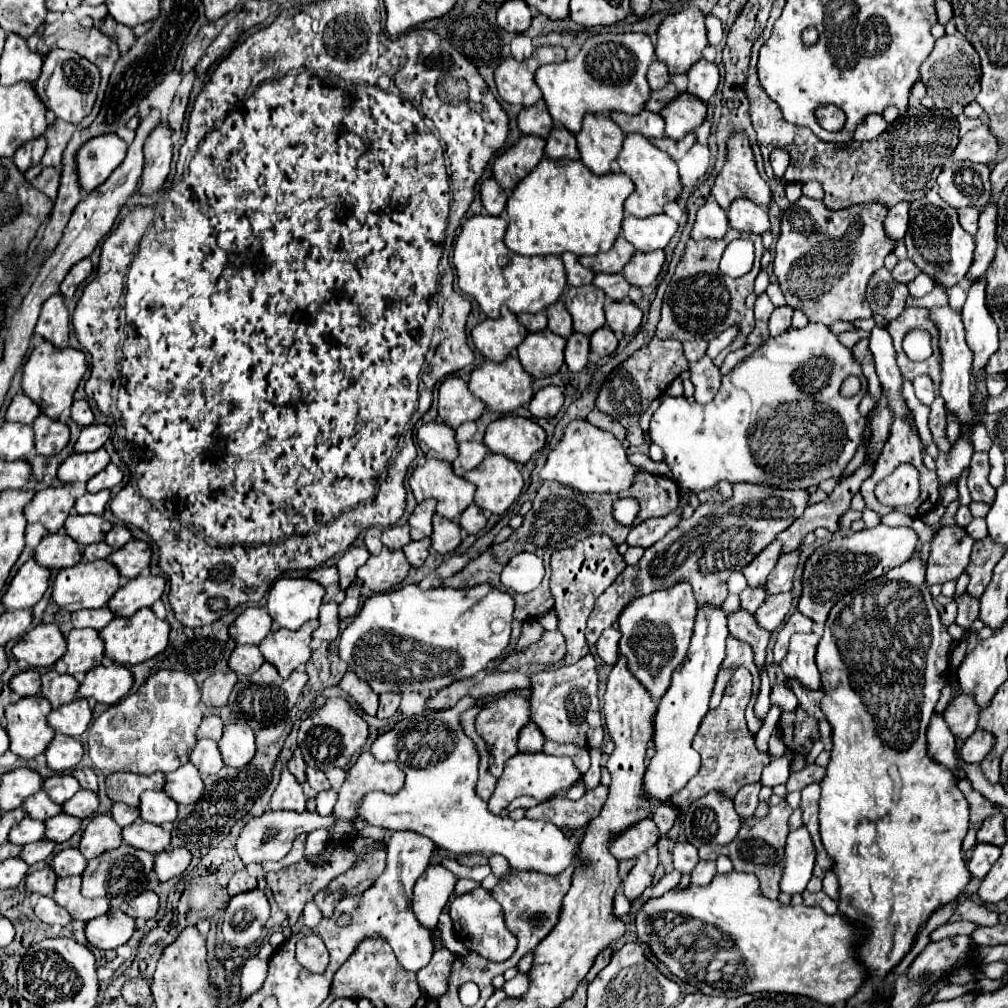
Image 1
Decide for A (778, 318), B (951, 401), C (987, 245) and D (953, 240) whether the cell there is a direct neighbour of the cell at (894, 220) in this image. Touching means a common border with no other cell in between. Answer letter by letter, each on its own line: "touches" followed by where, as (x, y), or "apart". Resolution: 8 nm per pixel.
A: apart
B: apart
C: apart
D: touches (908, 220)

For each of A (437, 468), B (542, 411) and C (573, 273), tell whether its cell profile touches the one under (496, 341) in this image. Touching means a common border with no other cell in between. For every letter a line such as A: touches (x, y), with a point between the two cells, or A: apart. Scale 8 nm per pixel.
A: apart
B: apart
C: apart

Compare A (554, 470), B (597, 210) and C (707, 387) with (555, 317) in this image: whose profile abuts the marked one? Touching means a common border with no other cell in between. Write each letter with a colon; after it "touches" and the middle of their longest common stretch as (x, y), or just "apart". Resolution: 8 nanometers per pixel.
A: apart
B: apart
C: apart

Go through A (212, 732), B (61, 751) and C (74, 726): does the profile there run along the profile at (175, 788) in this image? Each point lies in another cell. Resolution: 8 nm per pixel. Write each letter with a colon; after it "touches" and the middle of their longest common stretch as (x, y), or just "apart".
A: apart
B: apart
C: apart

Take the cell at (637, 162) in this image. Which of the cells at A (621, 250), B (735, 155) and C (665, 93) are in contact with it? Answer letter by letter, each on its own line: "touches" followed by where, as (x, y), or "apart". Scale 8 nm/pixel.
A: apart
B: apart
C: apart

